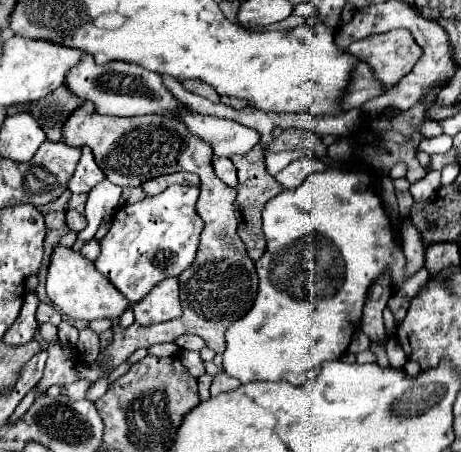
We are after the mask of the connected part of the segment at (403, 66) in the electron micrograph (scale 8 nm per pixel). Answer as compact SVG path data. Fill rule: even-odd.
M407 30L373 34L353 42L347 50L363 62L369 62L383 84L397 84L421 58L421 48L413 44Z

